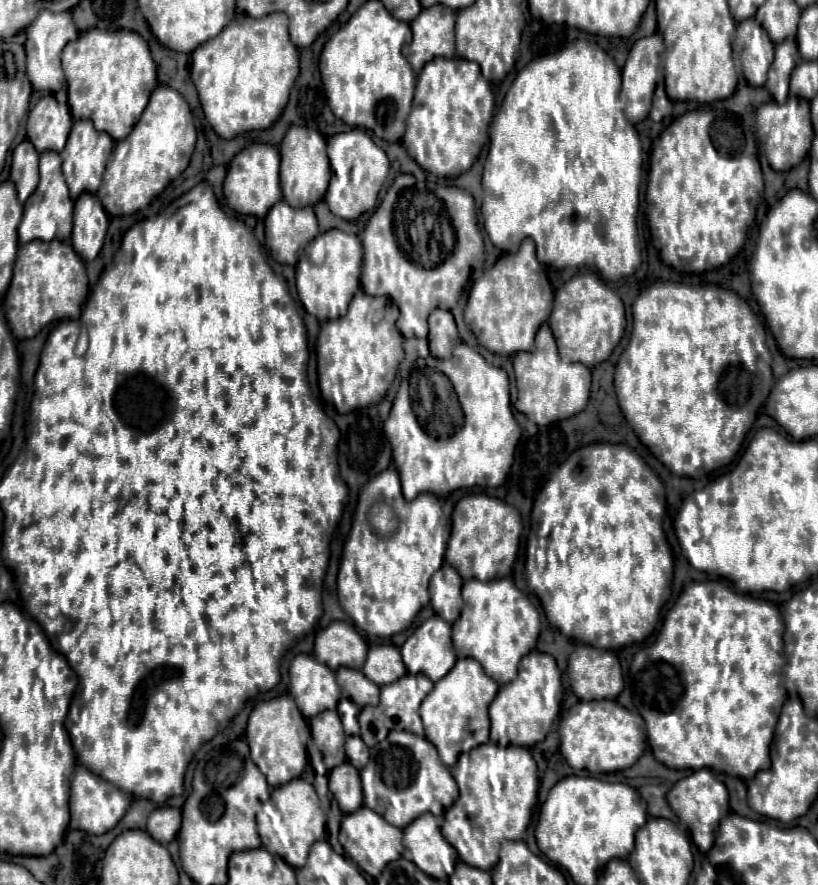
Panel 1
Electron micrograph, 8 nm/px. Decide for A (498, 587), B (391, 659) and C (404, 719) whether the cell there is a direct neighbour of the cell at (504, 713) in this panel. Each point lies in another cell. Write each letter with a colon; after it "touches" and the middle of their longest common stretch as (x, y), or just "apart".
A: touches (517, 667)
B: apart
C: apart

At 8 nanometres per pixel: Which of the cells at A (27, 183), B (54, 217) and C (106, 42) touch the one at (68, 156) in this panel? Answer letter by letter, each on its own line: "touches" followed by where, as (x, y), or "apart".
A: apart
B: touches (64, 178)
C: touches (97, 129)

